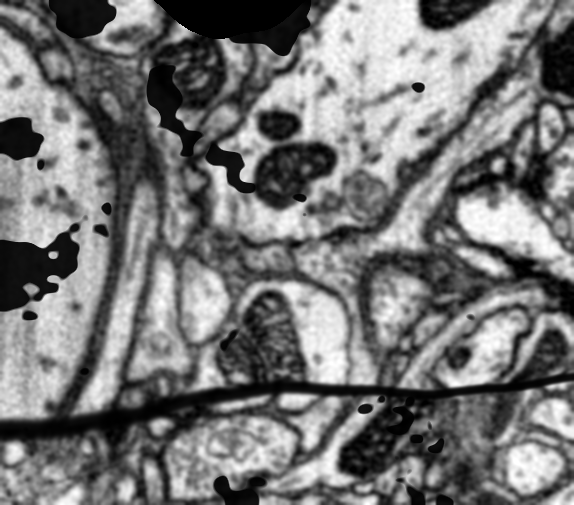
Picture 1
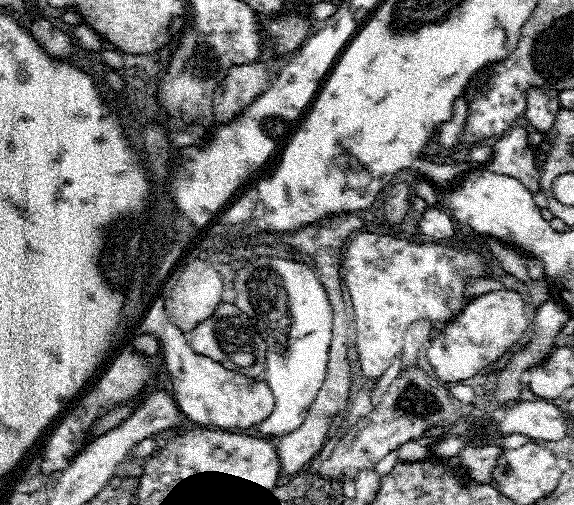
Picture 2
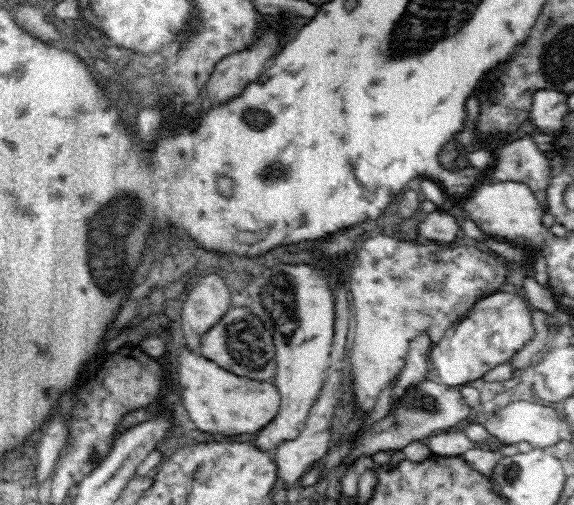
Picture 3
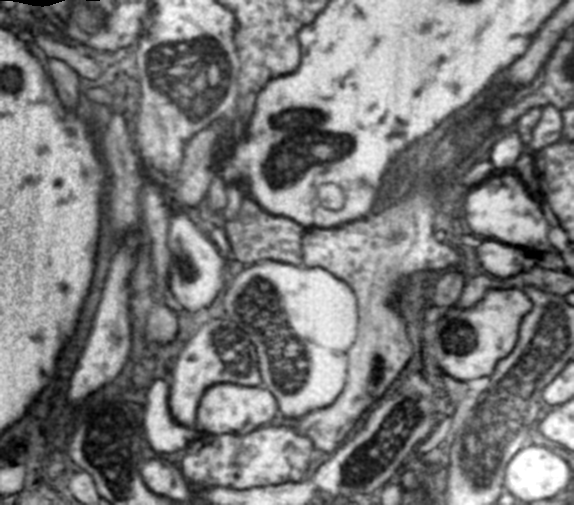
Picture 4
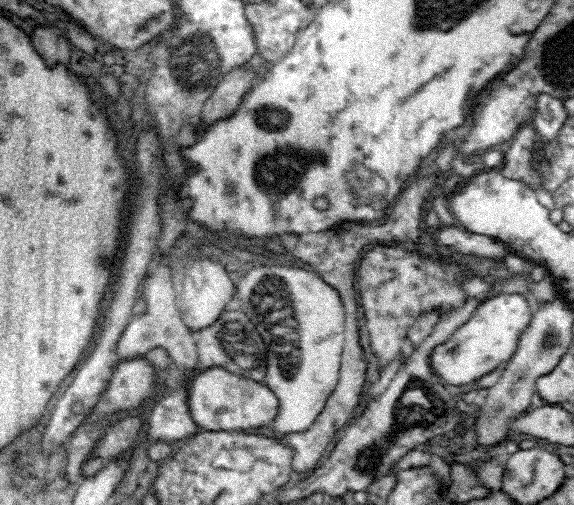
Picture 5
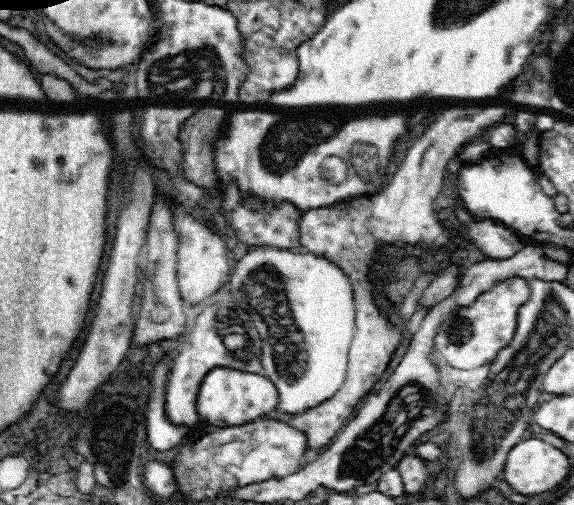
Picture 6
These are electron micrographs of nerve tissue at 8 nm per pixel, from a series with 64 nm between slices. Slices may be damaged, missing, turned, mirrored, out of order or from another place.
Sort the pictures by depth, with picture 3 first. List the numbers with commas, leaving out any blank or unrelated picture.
3, 2, 5, 1, 6, 4

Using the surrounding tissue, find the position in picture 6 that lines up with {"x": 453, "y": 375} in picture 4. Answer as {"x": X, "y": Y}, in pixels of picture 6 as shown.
{"x": 454, "y": 365}

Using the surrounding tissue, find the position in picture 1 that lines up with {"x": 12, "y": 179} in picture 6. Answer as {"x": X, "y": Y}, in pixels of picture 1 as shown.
{"x": 12, "y": 208}

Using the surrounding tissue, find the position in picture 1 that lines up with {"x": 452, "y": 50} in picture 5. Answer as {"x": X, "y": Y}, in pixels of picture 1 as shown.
{"x": 452, "y": 54}

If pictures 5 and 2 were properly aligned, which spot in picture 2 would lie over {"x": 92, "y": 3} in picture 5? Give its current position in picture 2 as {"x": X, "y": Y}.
{"x": 98, "y": 8}

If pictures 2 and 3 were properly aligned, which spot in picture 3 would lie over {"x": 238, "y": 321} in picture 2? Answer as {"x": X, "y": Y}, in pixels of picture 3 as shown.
{"x": 245, "y": 326}

